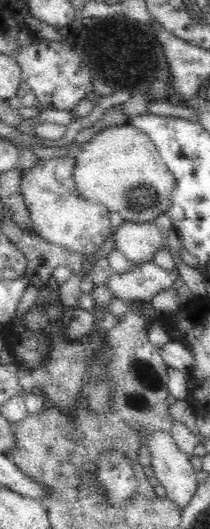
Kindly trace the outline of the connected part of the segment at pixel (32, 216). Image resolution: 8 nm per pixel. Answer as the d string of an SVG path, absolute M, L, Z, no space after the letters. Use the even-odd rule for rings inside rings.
M71 156L39 160L34 167L23 170L20 188L27 209L26 230L52 245L89 256L105 244L113 225L109 208L80 195L75 178L76 165Z

